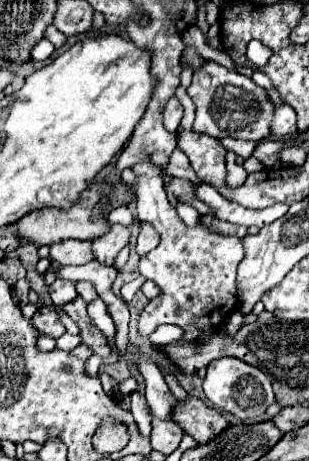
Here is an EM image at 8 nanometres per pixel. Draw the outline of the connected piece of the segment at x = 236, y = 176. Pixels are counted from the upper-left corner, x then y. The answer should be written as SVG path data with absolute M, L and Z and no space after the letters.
M231 151L225 155L225 167L227 167L227 181L225 183L229 183L229 187L239 187L247 179L247 171L241 165L237 165L235 159L237 159L237 155Z

